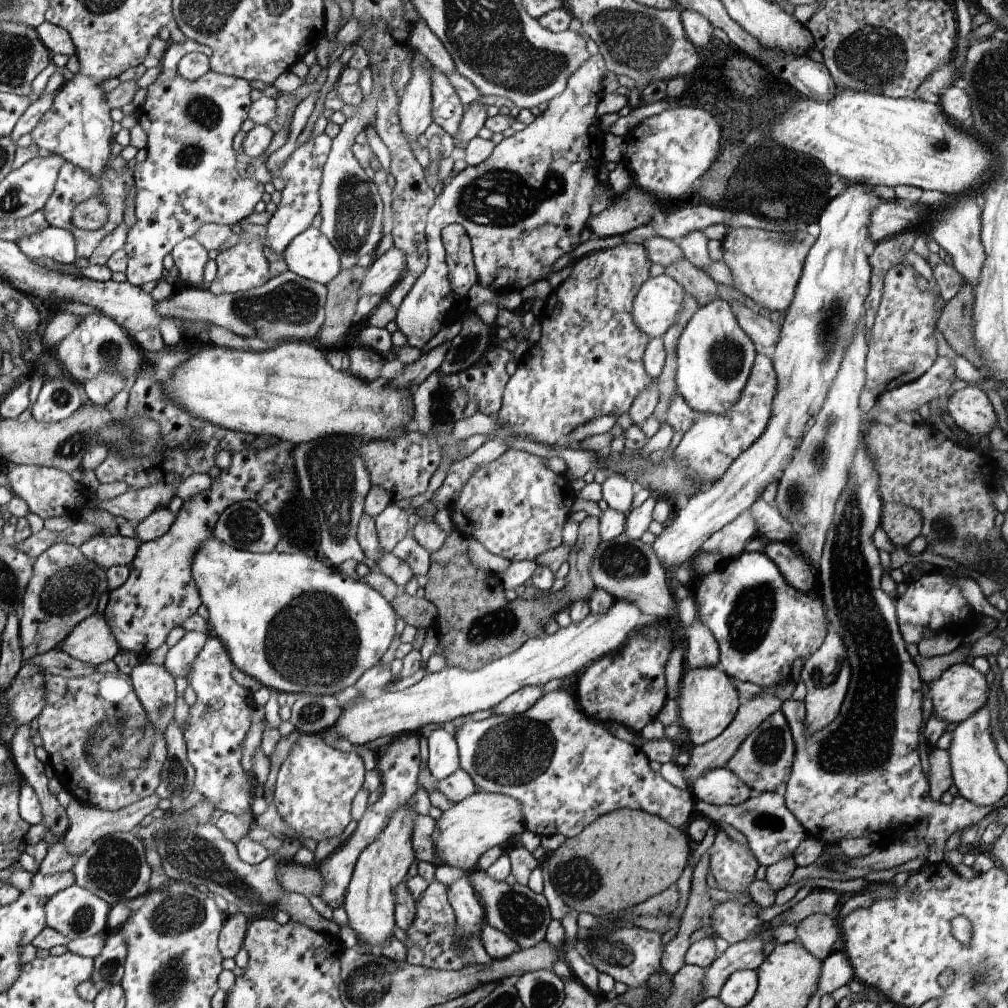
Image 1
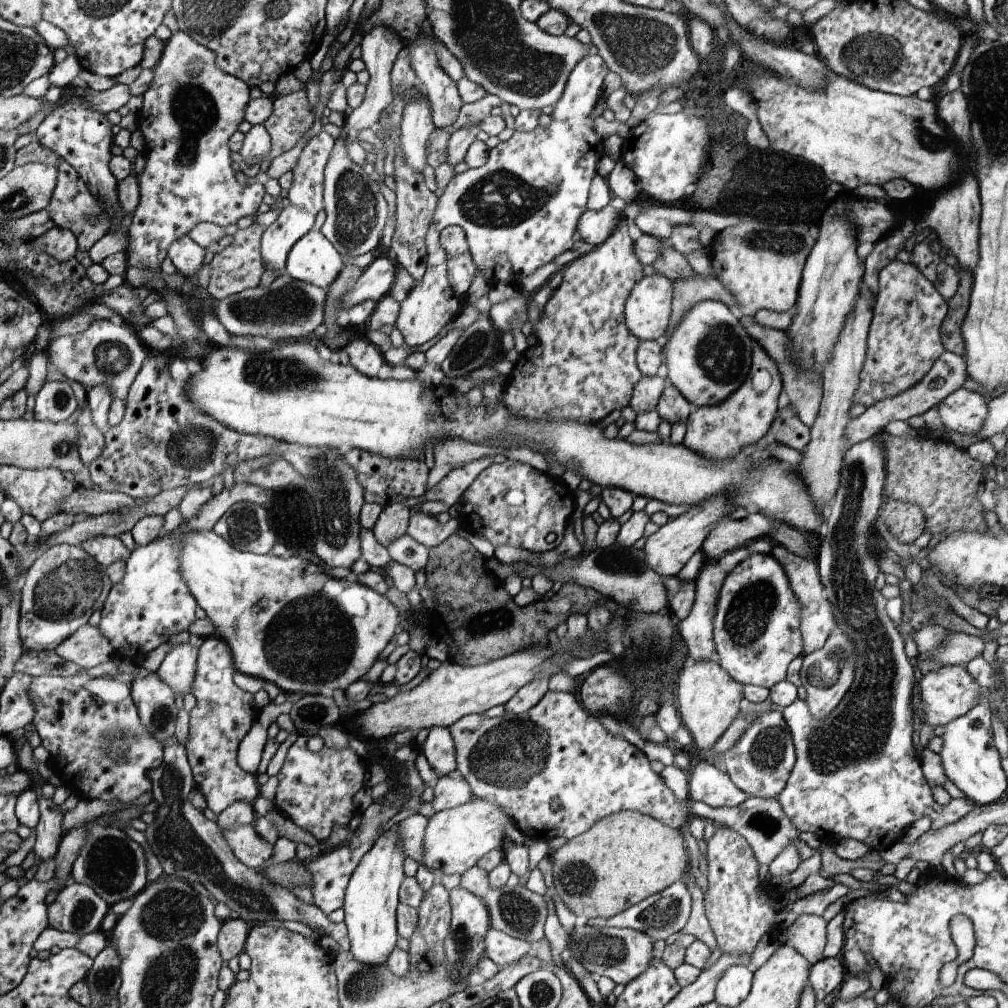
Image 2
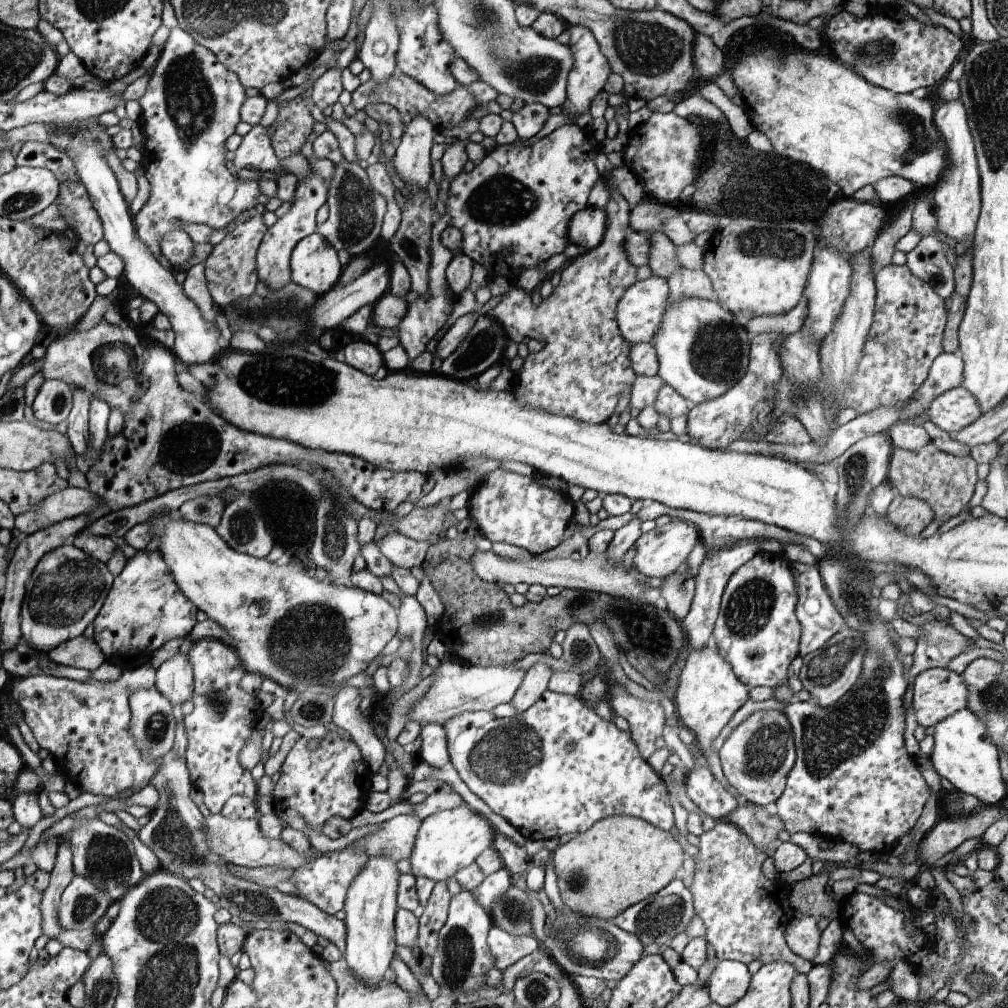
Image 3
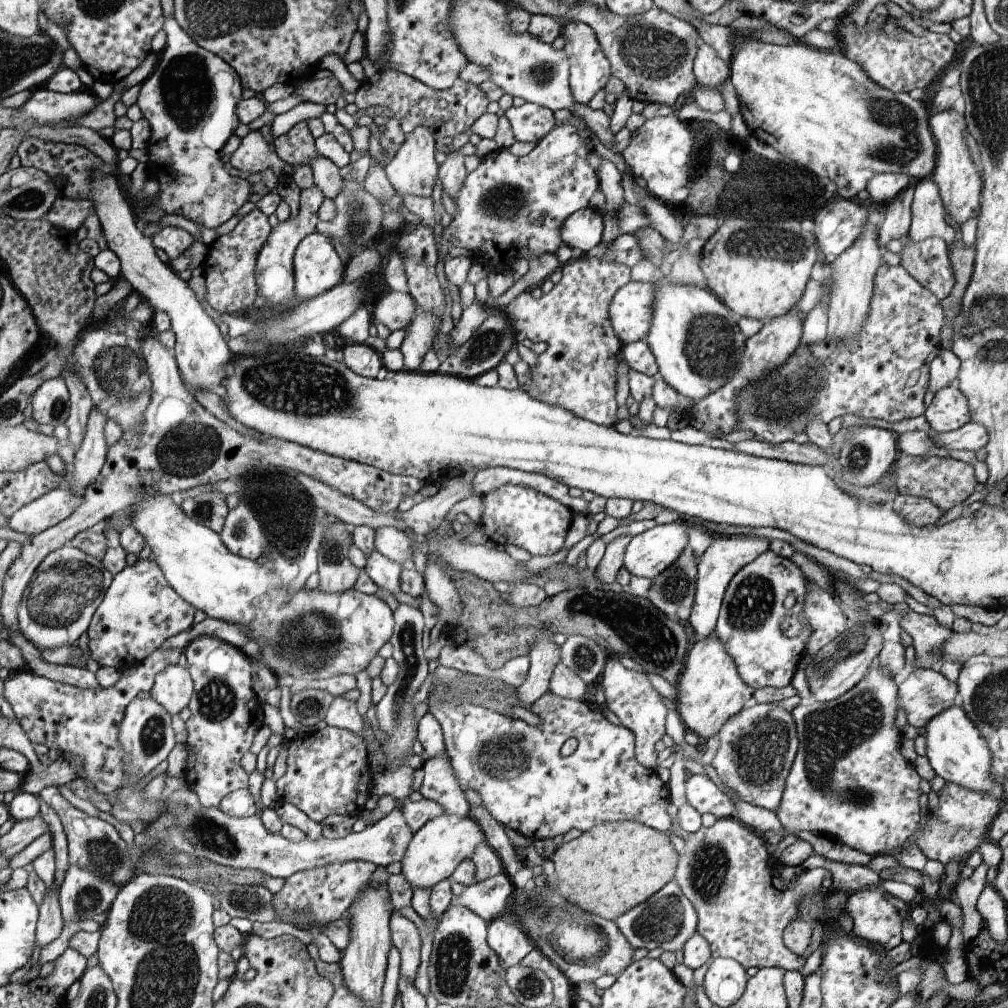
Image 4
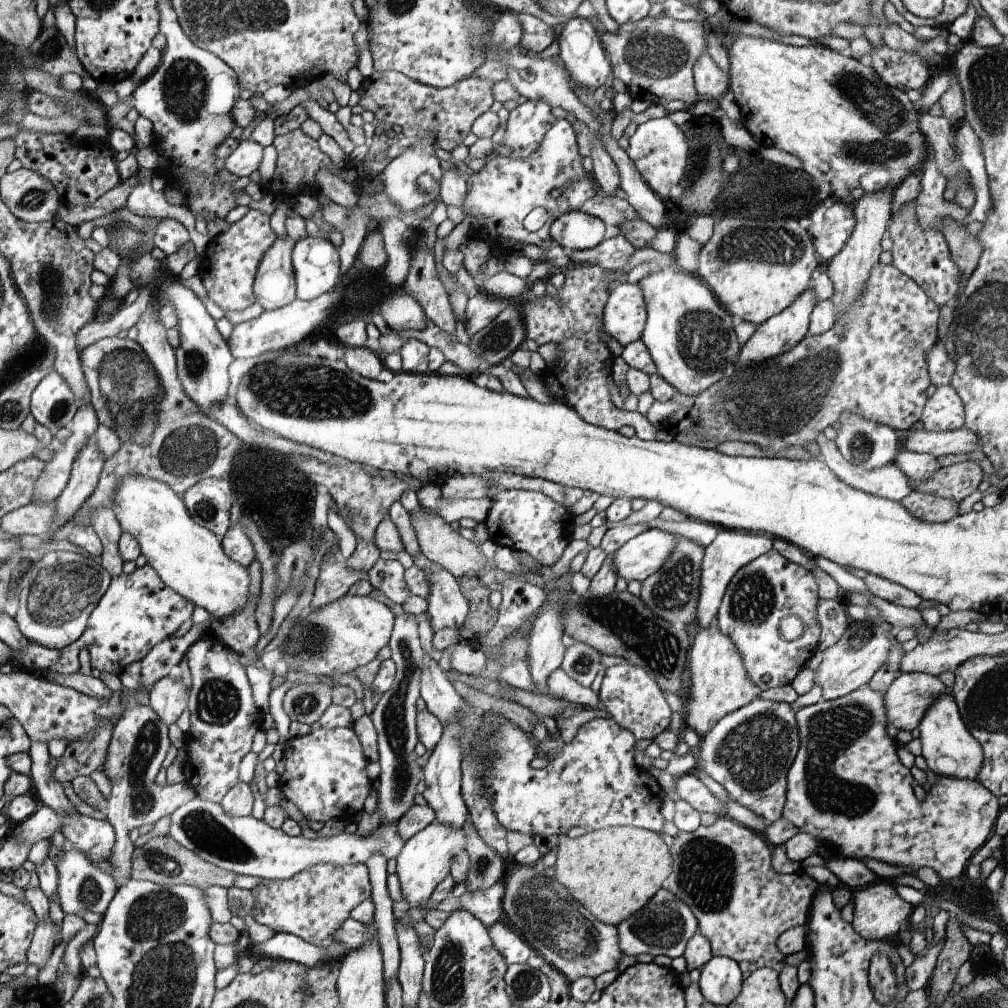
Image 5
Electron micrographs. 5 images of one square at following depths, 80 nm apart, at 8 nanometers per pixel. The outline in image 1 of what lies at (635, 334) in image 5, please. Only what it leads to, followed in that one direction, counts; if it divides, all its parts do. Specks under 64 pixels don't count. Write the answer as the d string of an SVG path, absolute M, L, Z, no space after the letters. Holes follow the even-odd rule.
M668 273L650 277L633 300L636 326L649 338L662 337L682 312L685 288Z

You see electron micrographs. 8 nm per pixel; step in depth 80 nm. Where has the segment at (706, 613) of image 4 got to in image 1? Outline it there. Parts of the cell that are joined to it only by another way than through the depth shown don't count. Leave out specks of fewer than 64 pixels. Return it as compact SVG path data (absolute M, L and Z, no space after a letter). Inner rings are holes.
M700 620L693 623L687 629L687 652L686 660L688 668L712 669L718 668L720 660L719 642L710 632L710 629Z

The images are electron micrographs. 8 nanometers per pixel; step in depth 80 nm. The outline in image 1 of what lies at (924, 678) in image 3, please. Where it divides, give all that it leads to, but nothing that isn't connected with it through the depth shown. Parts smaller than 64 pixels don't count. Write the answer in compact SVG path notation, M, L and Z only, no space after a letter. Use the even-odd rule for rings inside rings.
M968 662L952 665L940 675L940 678L927 685L929 693L926 697L932 699L933 715L941 720L950 721L950 724L966 720L987 704L989 688L986 677Z

